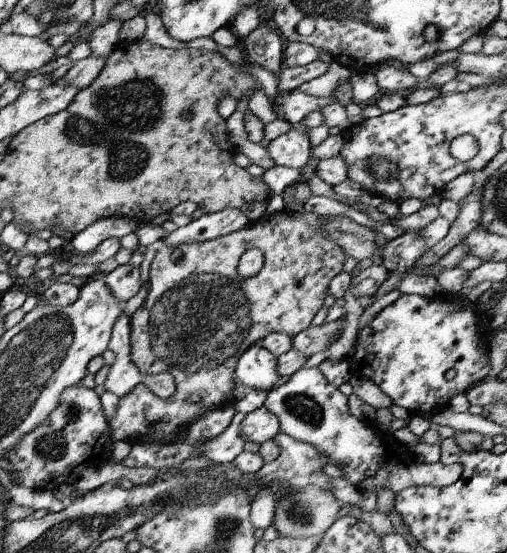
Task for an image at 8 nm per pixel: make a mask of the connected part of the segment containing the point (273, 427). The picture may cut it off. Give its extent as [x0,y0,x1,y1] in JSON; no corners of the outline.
[239,406,279,443]

